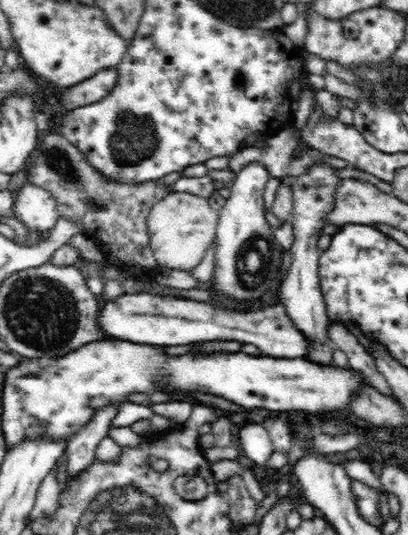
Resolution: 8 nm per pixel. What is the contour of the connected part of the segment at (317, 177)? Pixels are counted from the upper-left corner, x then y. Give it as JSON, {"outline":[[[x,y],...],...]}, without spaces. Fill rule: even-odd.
{"outline":[[[314,162],[308,166],[308,170],[303,175],[293,177],[289,182],[294,187],[292,220],[290,220],[293,227],[294,243],[288,250],[288,253],[292,255],[292,262],[286,270],[286,274],[281,278],[277,297],[278,302],[292,319],[294,326],[305,335],[306,342],[310,345],[310,348],[306,350],[306,356],[309,356],[308,361],[320,365],[334,364],[334,347],[328,336],[331,320],[328,320],[317,268],[320,265],[318,242],[328,225],[326,224],[326,214],[334,205],[334,189],[342,180],[338,177],[337,171],[338,169],[325,162]]]}

